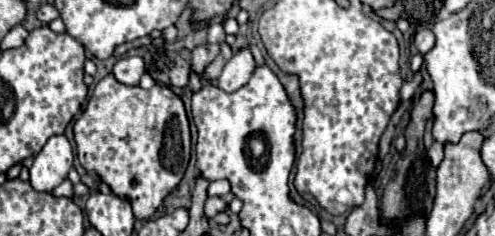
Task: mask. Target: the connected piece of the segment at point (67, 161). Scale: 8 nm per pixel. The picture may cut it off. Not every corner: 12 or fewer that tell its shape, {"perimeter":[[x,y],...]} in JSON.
{"perimeter":[[54,135],[32,161],[32,189],[50,193],[68,177],[72,145]]}

